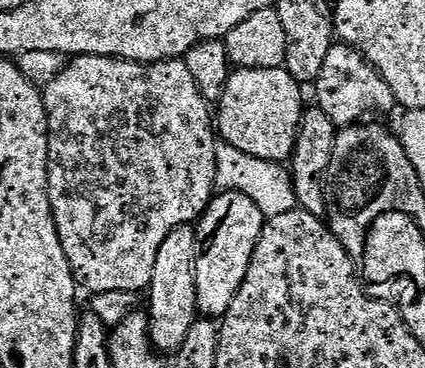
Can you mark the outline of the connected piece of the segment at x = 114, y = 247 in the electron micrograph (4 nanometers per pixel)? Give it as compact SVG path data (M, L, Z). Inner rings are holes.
M74 56L65 69L49 84L44 85L43 95L47 122L49 123L49 201L73 278L82 289L92 294L102 292L144 293L155 274L155 258L159 248L167 242L167 234L184 224L193 224L212 202L217 188L217 146L219 137L215 131L215 120L211 115L210 101L199 94L195 78L187 71L184 59L160 60L158 64L136 64L133 60L117 60L113 56Z

